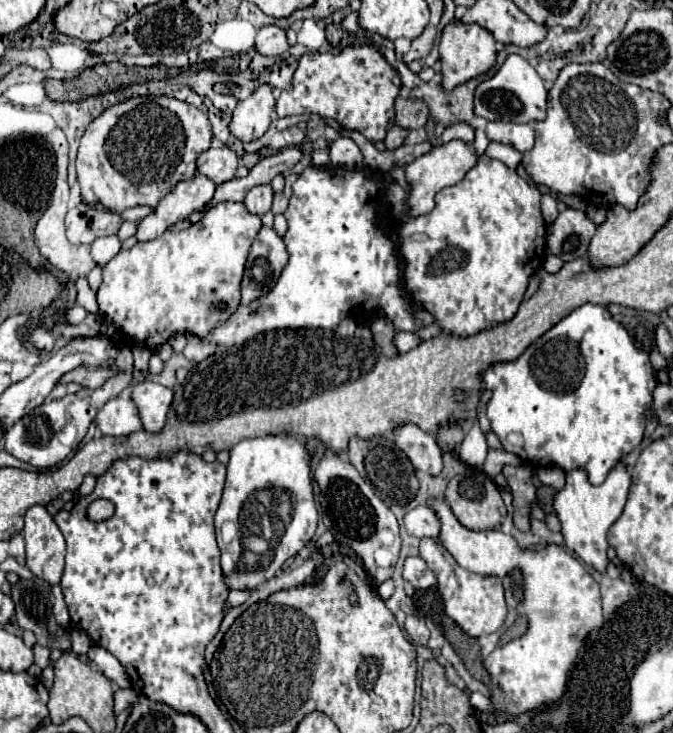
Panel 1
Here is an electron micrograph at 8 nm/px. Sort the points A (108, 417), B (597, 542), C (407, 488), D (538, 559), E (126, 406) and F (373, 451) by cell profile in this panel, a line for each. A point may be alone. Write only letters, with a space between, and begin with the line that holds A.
A E
B
C F
D

